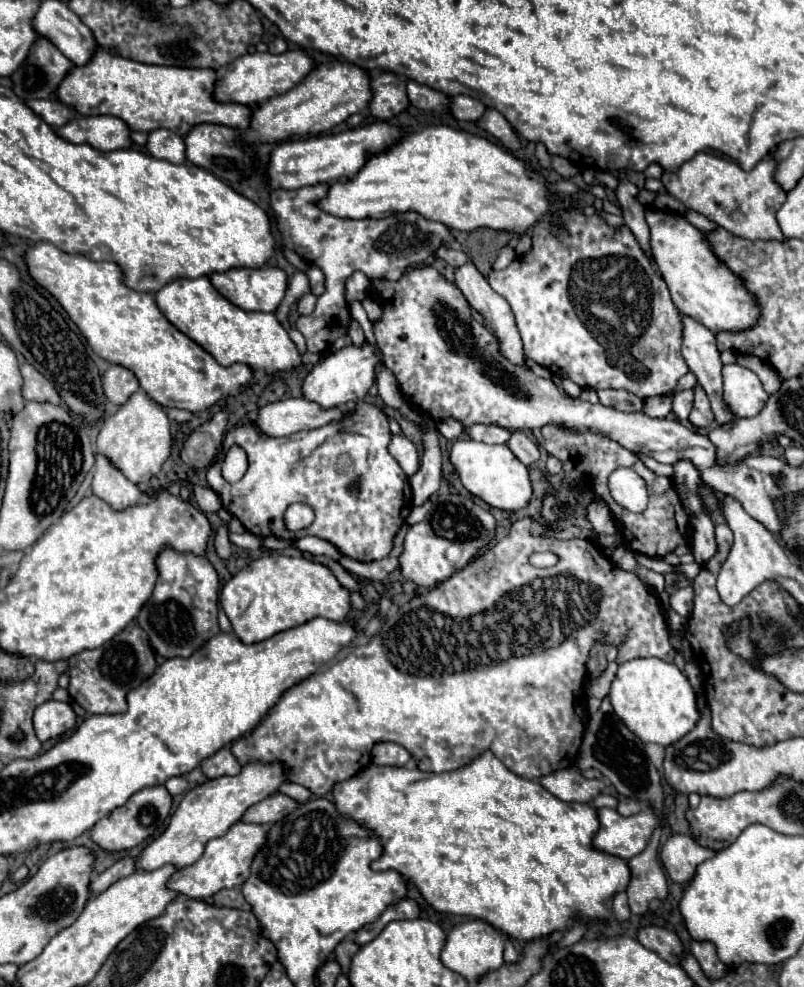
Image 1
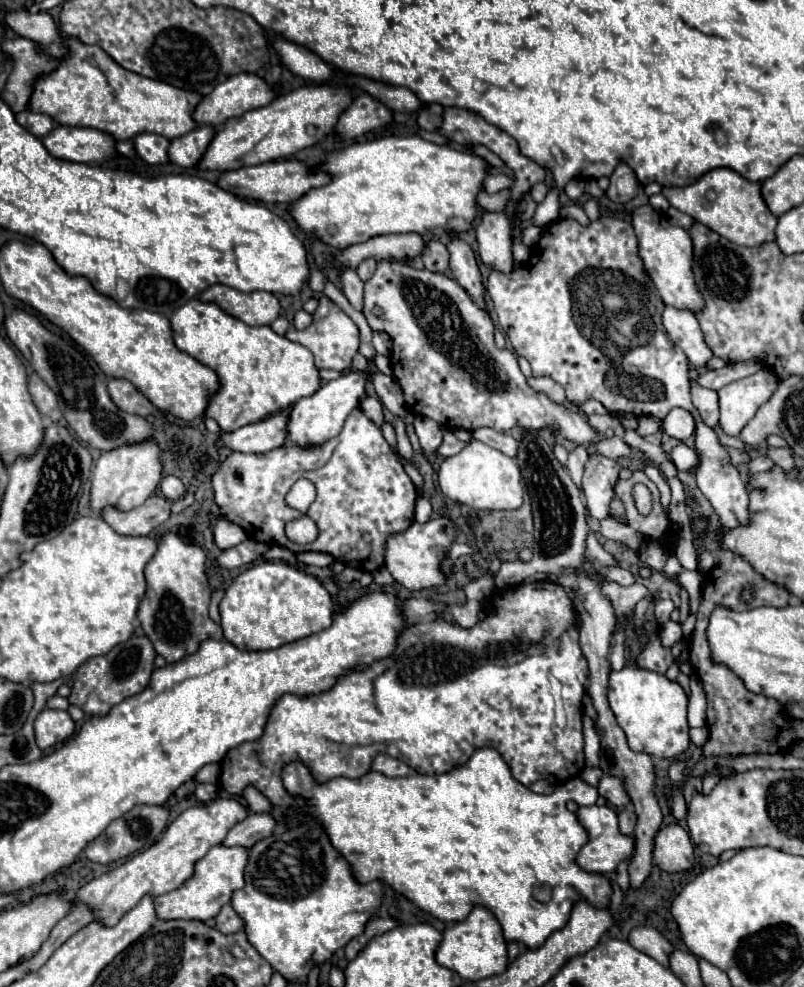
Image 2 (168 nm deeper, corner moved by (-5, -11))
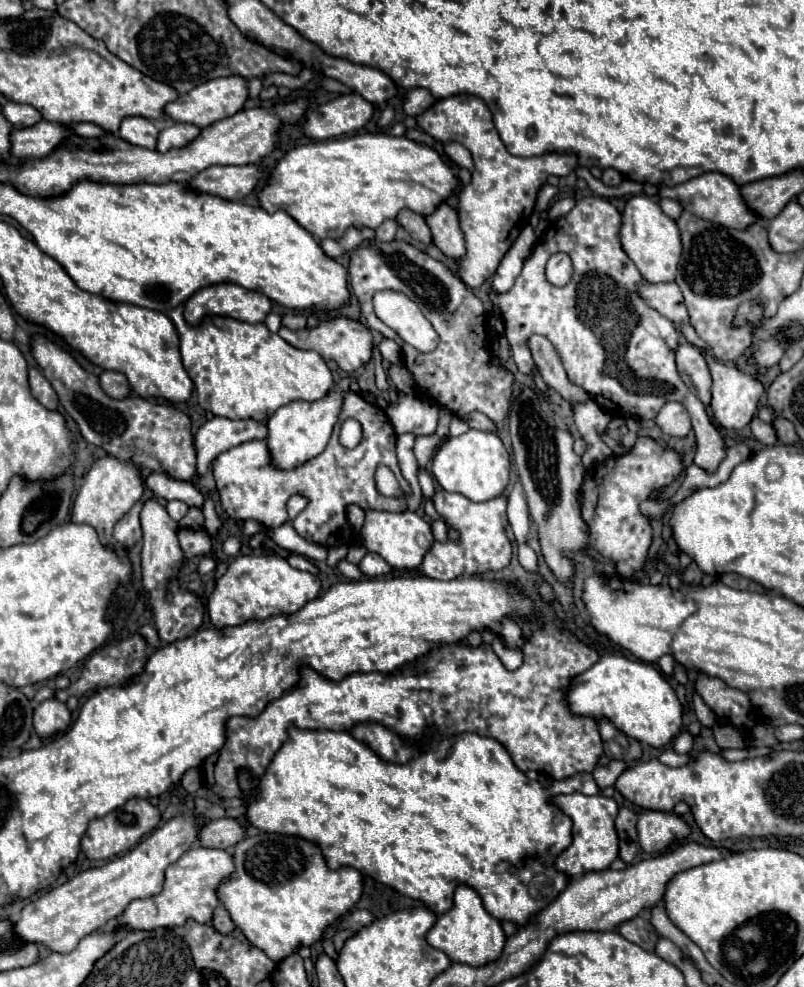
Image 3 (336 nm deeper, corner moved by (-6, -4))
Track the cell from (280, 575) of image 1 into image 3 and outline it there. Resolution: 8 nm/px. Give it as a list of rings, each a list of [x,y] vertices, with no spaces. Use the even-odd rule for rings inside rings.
[[[243,554],[237,556],[227,572],[215,582],[215,590],[207,600],[207,614],[215,628],[239,626],[249,620],[265,620],[277,614],[293,614],[301,610],[307,602],[321,594],[321,582],[311,572],[297,570],[289,566],[285,558],[263,556],[263,554]]]

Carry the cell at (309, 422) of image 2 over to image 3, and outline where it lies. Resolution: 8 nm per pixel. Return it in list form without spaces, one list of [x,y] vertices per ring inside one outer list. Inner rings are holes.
[[[343,378],[337,382],[337,386],[323,398],[317,402],[291,402],[283,408],[279,408],[269,420],[267,420],[267,448],[269,448],[269,456],[271,456],[271,464],[279,470],[293,470],[301,464],[305,464],[307,460],[319,456],[331,436],[331,430],[337,422],[339,416],[339,408],[343,404],[343,392],[349,390],[349,378]]]

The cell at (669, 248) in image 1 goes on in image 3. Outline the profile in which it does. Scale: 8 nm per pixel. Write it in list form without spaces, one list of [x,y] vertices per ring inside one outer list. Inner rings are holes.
[[[639,194],[639,196],[633,196],[627,200],[627,204],[621,212],[619,240],[621,240],[621,248],[633,260],[633,264],[637,266],[637,270],[641,272],[641,276],[645,280],[651,280],[655,284],[663,282],[663,280],[667,280],[667,282],[675,280],[679,252],[681,252],[679,228],[677,228],[675,220],[665,216],[663,210],[659,208],[659,204],[653,202],[649,196]]]

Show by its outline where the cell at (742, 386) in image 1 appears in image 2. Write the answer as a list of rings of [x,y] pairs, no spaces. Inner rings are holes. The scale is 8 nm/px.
[[[766,369],[738,379],[718,391],[720,397],[720,427],[726,435],[738,435],[756,411],[772,397],[780,379]]]

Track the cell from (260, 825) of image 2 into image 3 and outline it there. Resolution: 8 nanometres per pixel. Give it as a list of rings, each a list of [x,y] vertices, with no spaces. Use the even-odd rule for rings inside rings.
[[[231,818],[211,820],[199,830],[199,846],[233,850],[233,846],[245,838],[245,830]]]

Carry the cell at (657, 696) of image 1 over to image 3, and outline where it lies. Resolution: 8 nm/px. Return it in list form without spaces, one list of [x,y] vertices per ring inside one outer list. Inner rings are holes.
[[[605,654],[589,670],[575,676],[567,688],[565,700],[575,716],[593,720],[607,718],[617,730],[655,748],[667,746],[681,732],[683,708],[667,678],[651,664],[629,660],[621,654]]]

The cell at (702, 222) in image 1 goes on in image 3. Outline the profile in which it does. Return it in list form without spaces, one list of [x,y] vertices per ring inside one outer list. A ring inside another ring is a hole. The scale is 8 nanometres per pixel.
[[[661,200],[661,208],[663,208],[663,212],[669,216],[669,218],[673,218],[673,220],[677,220],[679,218],[679,214],[683,212],[683,208],[681,208],[681,204],[679,202],[675,202],[675,200]]]

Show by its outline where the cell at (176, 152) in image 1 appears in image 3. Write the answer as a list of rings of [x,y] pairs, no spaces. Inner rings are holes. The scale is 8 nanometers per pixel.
[[[129,116],[129,118],[125,118],[121,122],[119,136],[123,136],[123,140],[127,140],[127,142],[131,142],[135,146],[143,146],[143,148],[155,150],[159,130],[155,128],[155,124],[149,118]]]

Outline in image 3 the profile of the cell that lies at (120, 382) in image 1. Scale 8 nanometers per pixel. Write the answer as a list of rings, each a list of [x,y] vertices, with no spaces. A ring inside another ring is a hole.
[[[103,370],[103,374],[99,376],[99,382],[101,382],[101,388],[107,396],[111,398],[125,398],[129,396],[129,382],[127,378],[121,374],[121,372],[113,372],[113,370]]]

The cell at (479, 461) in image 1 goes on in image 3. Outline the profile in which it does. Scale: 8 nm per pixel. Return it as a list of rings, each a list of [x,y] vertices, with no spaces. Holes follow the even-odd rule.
[[[467,430],[457,438],[449,438],[435,454],[431,464],[431,474],[439,486],[447,492],[457,492],[469,498],[471,502],[487,502],[499,496],[511,480],[511,458],[493,432]]]

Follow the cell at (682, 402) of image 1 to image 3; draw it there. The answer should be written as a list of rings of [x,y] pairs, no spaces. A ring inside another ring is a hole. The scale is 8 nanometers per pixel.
[[[667,402],[655,420],[667,436],[687,436],[691,432],[689,414],[679,402]]]

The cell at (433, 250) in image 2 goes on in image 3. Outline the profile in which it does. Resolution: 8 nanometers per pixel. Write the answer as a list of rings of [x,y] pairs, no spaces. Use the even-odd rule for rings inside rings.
[[[405,208],[405,210],[399,210],[397,222],[399,222],[415,240],[419,240],[419,242],[423,242],[423,244],[431,244],[431,232],[429,232],[429,228],[427,228],[427,224],[425,224],[425,218],[423,218],[421,214]]]

